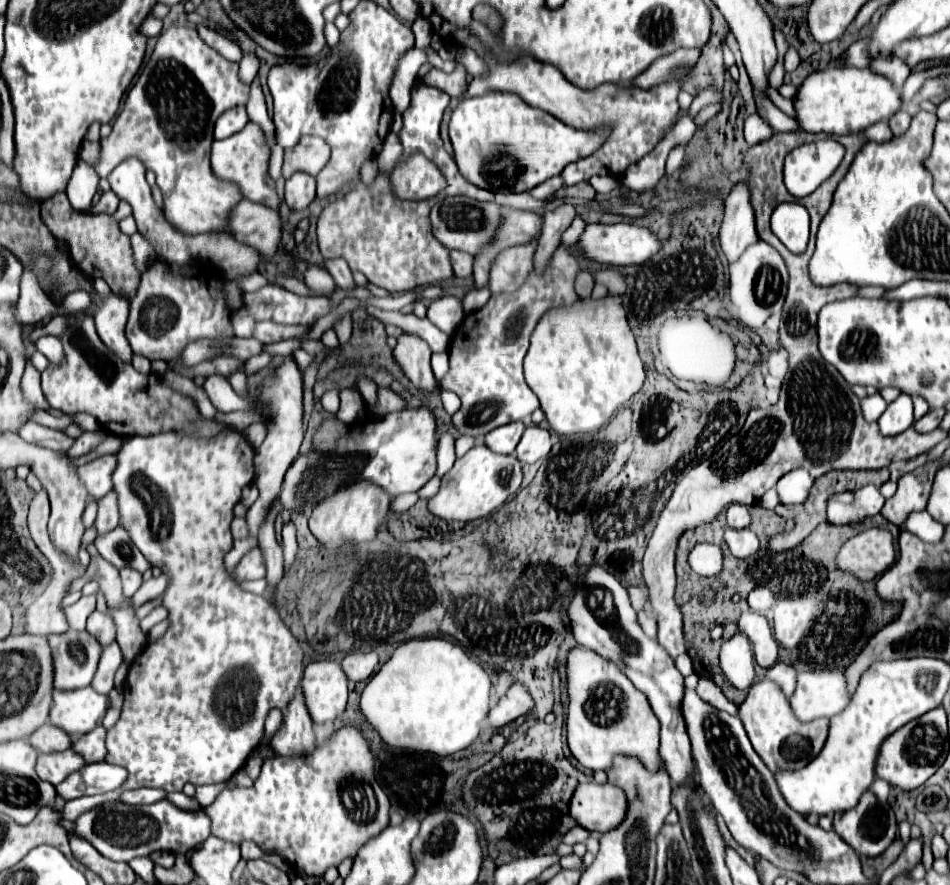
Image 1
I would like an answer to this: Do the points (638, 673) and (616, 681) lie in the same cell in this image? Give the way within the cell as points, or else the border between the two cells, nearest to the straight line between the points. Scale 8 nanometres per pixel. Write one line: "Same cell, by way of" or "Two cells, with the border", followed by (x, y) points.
Two cells, with the border (602, 658), (617, 665), (629, 678), (629, 681), (632, 681), (632, 684), (642, 694), (645, 694), (648, 699)

